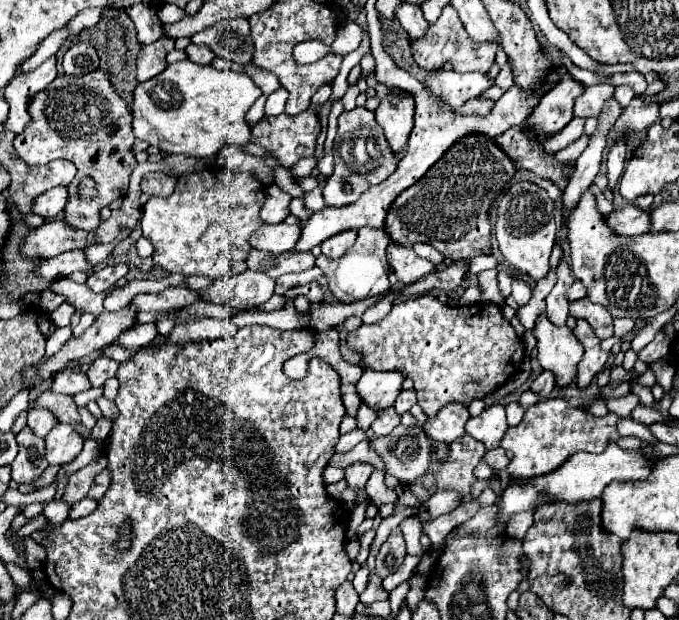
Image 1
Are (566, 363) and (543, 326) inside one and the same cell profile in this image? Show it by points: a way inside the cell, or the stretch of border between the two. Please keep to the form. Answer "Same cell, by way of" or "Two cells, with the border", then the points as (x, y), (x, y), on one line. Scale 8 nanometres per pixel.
Same cell, by way of (557, 359)

